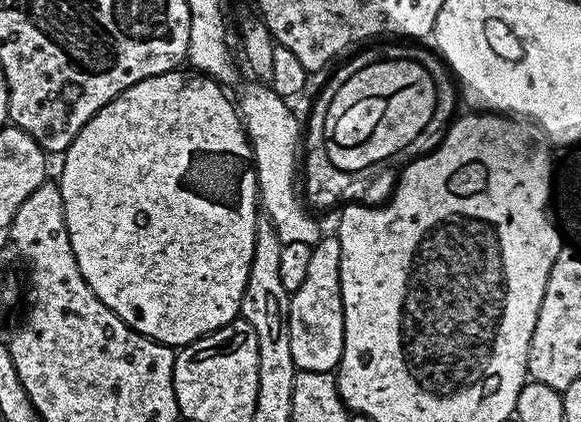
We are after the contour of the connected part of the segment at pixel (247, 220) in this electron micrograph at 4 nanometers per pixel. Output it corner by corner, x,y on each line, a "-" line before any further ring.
178,69
147,77
119,93
79,129
75,141
63,152
59,186
63,193
63,209
67,221
67,233
71,237
71,249
79,265
79,273
91,285
93,292
132,331
164,343
166,347
180,349
196,339
210,335
215,329
233,322
241,309
241,298
247,285
251,269
251,257
255,253
255,229
259,214
257,173
249,150
249,138
241,125
234,100
225,96
226,88
208,75
194,73
189,69

